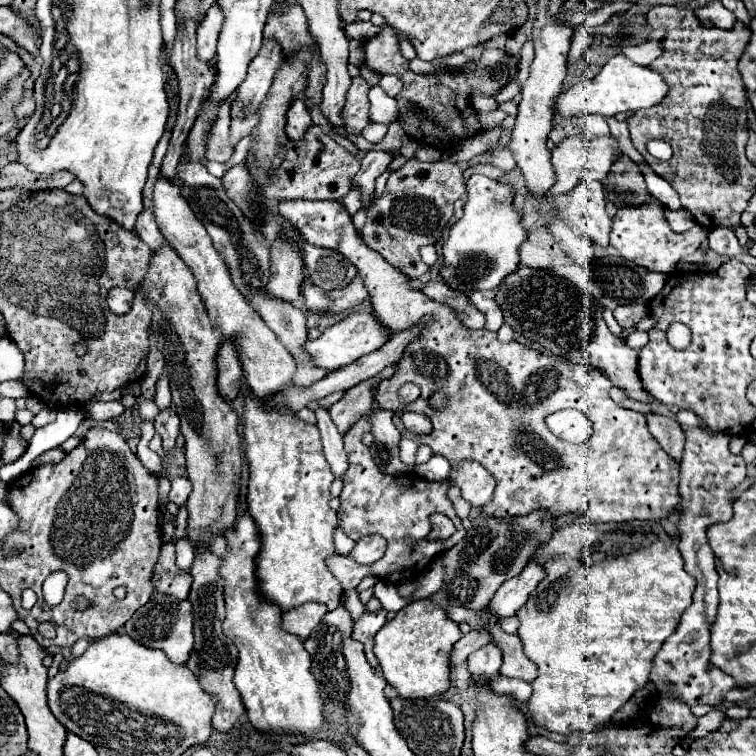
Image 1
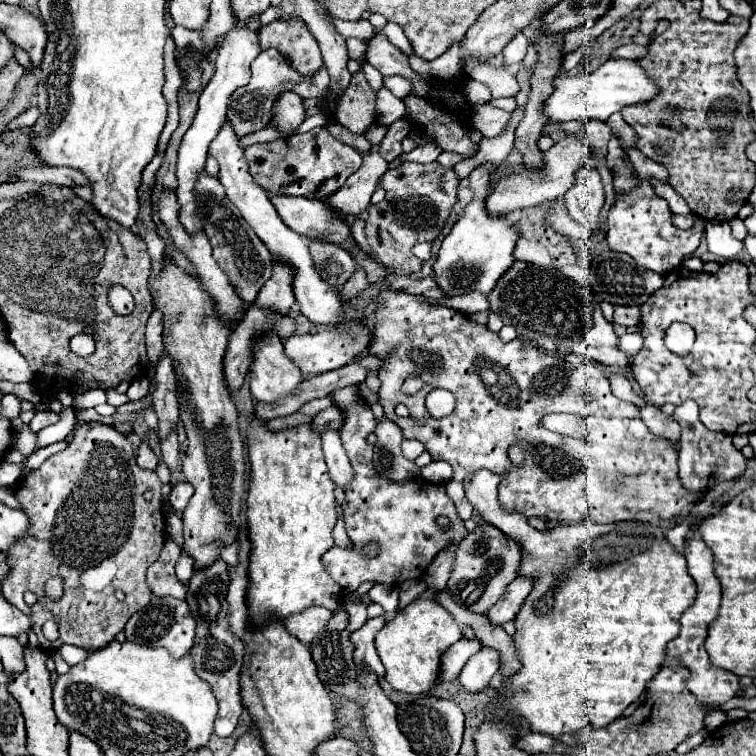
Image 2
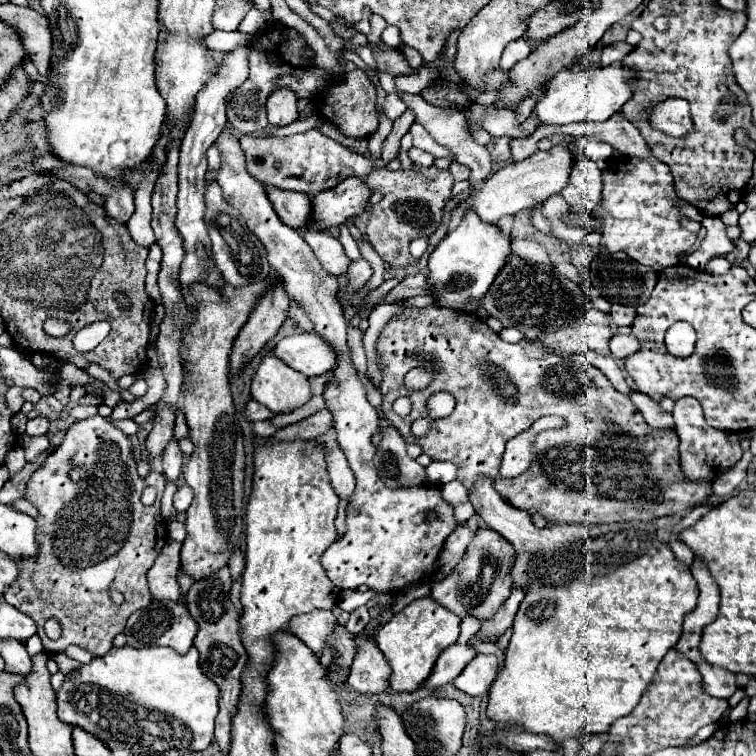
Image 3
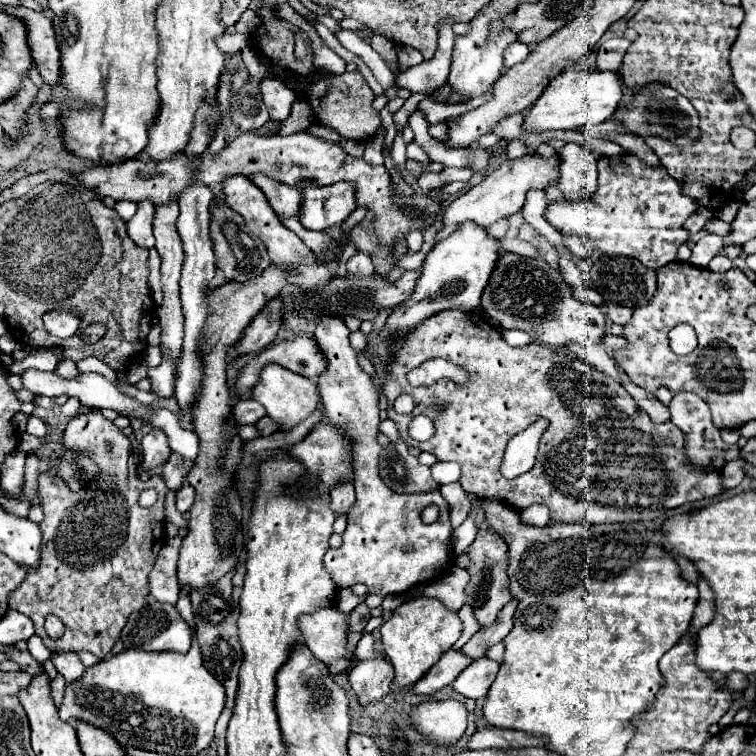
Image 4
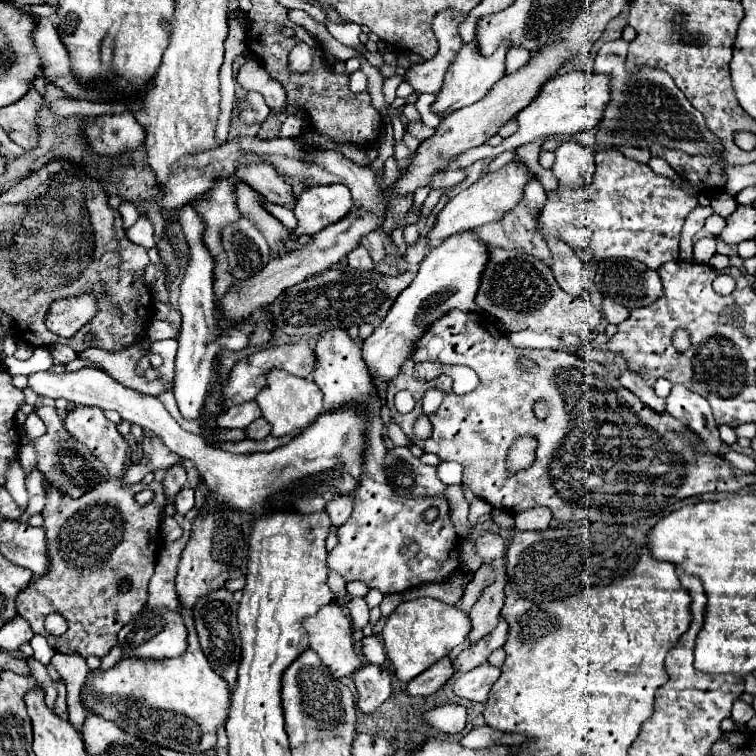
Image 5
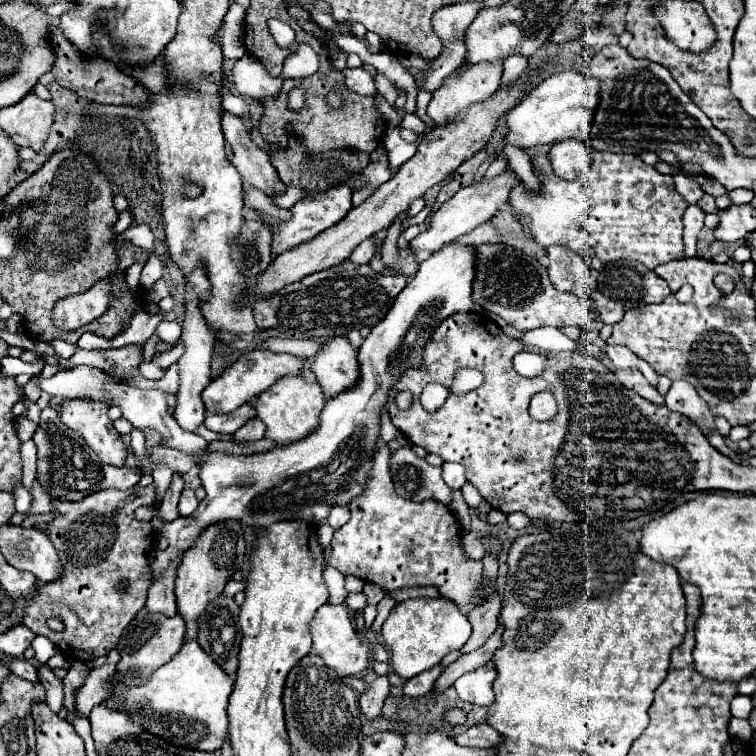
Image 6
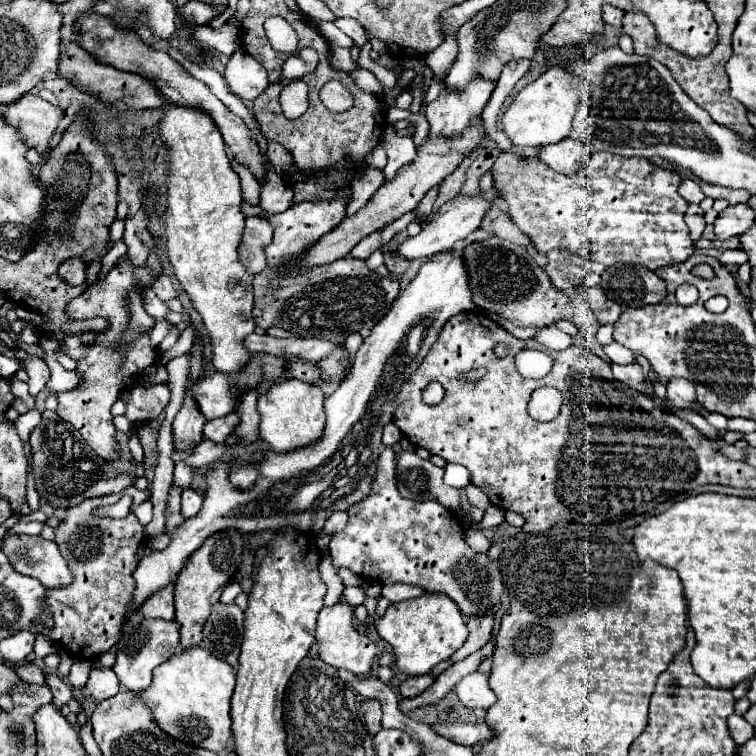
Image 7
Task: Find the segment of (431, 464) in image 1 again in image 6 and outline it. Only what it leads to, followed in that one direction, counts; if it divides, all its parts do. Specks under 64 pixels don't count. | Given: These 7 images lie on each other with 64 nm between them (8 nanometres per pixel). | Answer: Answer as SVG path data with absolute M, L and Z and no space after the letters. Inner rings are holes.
M444 462L442 464L442 478L450 488L462 488L466 484L466 476L464 476L464 466L456 464L456 462Z

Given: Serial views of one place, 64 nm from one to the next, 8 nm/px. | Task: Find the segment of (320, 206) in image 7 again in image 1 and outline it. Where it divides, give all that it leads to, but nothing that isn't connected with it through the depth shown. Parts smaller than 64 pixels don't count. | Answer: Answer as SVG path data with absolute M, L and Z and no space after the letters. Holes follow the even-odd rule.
M368 152L364 158L362 158L362 166L360 166L360 172L354 176L352 184L358 184L362 186L362 200L372 196L374 192L374 182L376 178L388 168L388 164L392 162L392 154L390 152Z

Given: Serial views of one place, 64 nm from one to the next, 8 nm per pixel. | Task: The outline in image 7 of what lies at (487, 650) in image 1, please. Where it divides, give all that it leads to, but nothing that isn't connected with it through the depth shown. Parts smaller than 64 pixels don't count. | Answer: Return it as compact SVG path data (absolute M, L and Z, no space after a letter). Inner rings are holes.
M472 672L472 676L464 676L464 680L456 684L460 702L468 708L490 708L496 702L496 696L488 686L488 678L488 672Z

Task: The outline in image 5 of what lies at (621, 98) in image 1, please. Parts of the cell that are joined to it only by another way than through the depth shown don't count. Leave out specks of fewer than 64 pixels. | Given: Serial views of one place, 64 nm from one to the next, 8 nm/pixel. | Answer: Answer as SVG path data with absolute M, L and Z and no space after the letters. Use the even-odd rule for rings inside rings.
M580 70L568 72L564 76L554 76L544 84L542 92L534 98L534 102L516 114L516 122L518 122L516 134L512 134L510 138L504 138L504 142L499 146L483 144L472 148L470 152L462 152L462 156L450 160L450 164L452 164L452 168L468 168L476 160L484 160L482 156L496 158L498 154L514 150L540 136L576 134L582 128L594 128L602 120L608 100L610 100L610 76L608 74L596 74L596 72L590 74L590 72Z

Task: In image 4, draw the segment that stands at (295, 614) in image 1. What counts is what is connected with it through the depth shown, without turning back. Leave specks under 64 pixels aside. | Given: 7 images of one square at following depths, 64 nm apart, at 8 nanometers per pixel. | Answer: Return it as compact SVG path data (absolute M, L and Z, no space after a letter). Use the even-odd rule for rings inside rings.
M320 608L312 614L304 614L298 620L298 628L302 632L304 644L316 654L318 660L328 664L328 670L334 674L344 672L346 666L354 664L346 660L346 618L336 608Z

